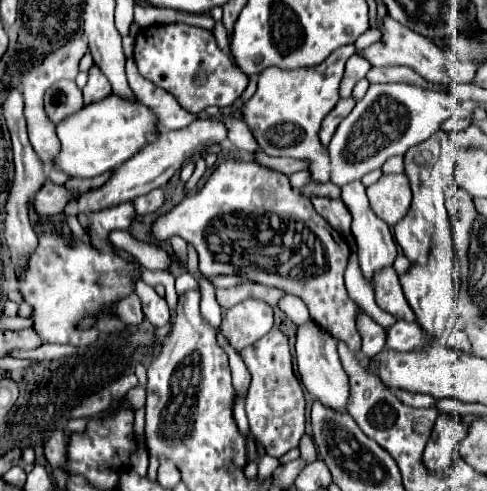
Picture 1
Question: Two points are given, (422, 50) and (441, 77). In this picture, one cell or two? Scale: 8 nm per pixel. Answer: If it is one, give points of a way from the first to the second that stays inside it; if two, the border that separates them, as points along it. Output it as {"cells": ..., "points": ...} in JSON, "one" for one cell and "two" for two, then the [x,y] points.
{"cells":"one","points":[[436,61]]}

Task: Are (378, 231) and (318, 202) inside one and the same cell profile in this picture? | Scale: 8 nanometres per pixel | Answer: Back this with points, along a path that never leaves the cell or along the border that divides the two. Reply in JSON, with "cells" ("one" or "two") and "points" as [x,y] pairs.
{"cells":"two","points":[[341,200],[346,204],[346,207],[348,207],[350,213],[352,214],[351,237]]}

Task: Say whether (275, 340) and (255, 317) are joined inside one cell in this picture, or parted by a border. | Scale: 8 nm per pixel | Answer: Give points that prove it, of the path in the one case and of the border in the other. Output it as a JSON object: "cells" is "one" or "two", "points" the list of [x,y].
{"cells":"two","points":[[238,352],[247,346],[252,346],[258,339],[264,338],[264,335],[267,335],[272,330],[272,327],[275,326]]}

